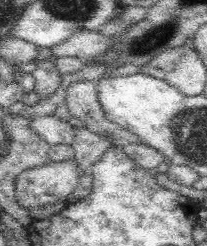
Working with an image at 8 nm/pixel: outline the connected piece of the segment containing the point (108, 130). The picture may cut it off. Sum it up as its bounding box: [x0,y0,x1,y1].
[64,80,141,148]

